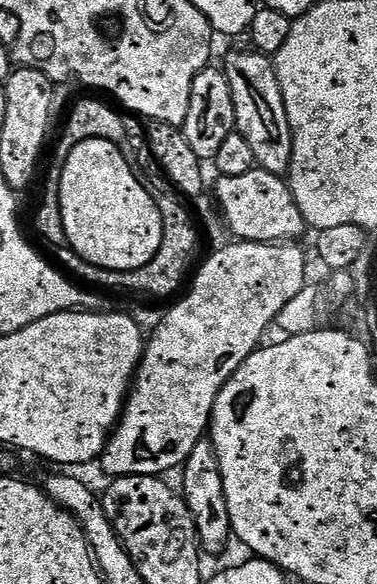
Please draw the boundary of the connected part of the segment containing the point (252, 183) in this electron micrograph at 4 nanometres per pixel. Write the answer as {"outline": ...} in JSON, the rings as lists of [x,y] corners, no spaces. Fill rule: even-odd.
{"outline":[[[256,169],[241,173],[241,177],[219,175],[216,180],[215,199],[236,240],[244,243],[286,243],[298,240],[298,235],[305,231],[301,209],[297,209],[297,201],[293,201],[286,178]]]}

